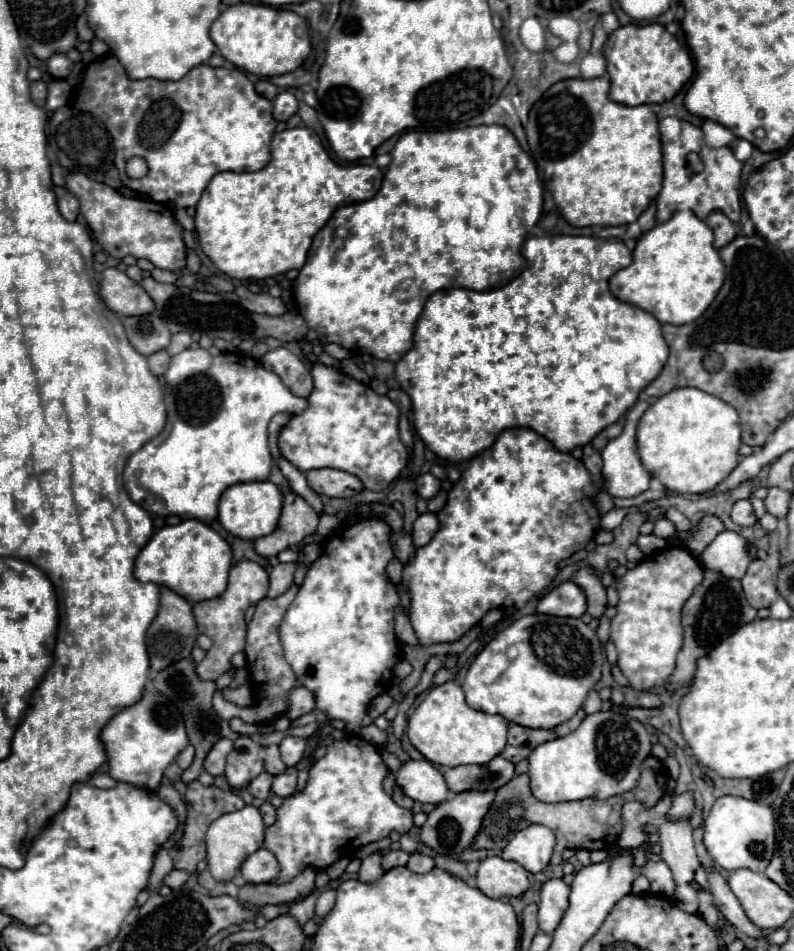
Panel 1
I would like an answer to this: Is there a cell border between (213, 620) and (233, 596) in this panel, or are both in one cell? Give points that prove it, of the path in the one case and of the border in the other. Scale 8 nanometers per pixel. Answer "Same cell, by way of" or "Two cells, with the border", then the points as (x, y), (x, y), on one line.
Same cell, by way of (223, 607)

